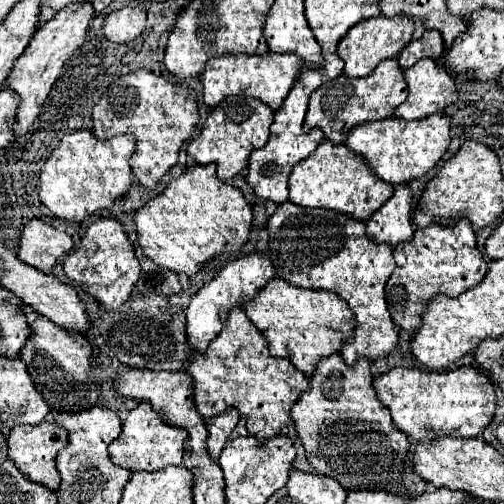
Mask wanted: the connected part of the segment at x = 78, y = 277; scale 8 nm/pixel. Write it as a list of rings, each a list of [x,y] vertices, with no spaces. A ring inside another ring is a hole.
[[[96,217],[96,221],[86,229],[80,247],[66,255],[64,273],[110,311],[118,309],[130,297],[130,291],[140,277],[140,265],[122,225],[112,217]]]

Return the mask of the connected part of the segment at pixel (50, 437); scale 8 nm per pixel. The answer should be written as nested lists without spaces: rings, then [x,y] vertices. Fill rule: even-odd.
[[[42,421],[40,425],[16,425],[8,435],[8,457],[14,461],[14,465],[20,469],[20,473],[26,479],[32,479],[34,483],[40,483],[52,491],[60,485],[60,475],[56,469],[56,455],[66,445],[68,433],[66,429],[58,427],[56,423]]]

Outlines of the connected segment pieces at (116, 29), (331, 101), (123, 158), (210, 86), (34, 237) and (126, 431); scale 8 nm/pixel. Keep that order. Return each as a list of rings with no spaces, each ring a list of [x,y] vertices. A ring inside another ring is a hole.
[[[124,7],[106,15],[104,35],[112,43],[128,43],[142,35],[146,29],[146,11],[140,7]]]
[[[386,59],[386,61],[378,63],[378,67],[368,77],[352,79],[348,75],[340,75],[338,79],[318,87],[310,97],[304,125],[306,125],[306,129],[320,127],[324,131],[326,139],[330,139],[332,143],[344,143],[346,133],[352,127],[356,127],[364,121],[378,121],[378,119],[390,117],[394,113],[394,109],[406,97],[408,97],[406,79],[404,79],[404,73],[402,73],[398,61]]]
[[[88,129],[66,133],[42,167],[38,185],[40,201],[52,211],[52,215],[68,221],[82,221],[86,213],[92,215],[98,209],[110,207],[114,199],[126,195],[134,181],[128,165],[132,153],[134,135],[116,135],[100,141]]]
[[[266,53],[266,55],[222,55],[206,61],[204,73],[200,77],[204,87],[204,103],[214,107],[228,95],[256,97],[262,103],[278,109],[286,99],[292,83],[296,81],[304,61],[294,53]]]
[[[32,219],[24,225],[18,257],[24,263],[40,269],[42,273],[52,273],[52,265],[70,249],[72,249],[70,235],[52,229],[48,223],[40,219]]]
[[[142,401],[122,421],[122,433],[120,433],[118,439],[114,439],[110,443],[108,451],[110,451],[110,459],[124,469],[130,469],[130,471],[158,471],[166,465],[182,465],[186,437],[188,437],[186,429],[162,423],[160,415],[150,407],[150,403]]]

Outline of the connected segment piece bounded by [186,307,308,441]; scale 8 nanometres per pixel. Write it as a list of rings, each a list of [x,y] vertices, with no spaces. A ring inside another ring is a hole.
[[[234,307],[222,331],[210,341],[206,351],[190,351],[186,373],[194,383],[194,405],[202,417],[220,415],[226,407],[236,407],[248,417],[248,433],[266,441],[290,423],[290,407],[308,389],[308,377],[290,359],[270,357],[260,331],[250,323],[242,307]]]

